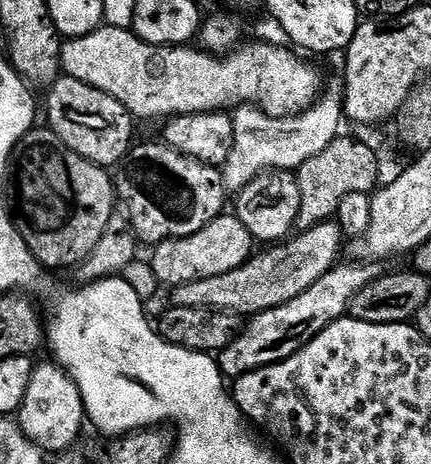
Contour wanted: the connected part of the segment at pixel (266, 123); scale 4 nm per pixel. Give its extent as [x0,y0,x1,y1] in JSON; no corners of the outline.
[223,91,343,194]

